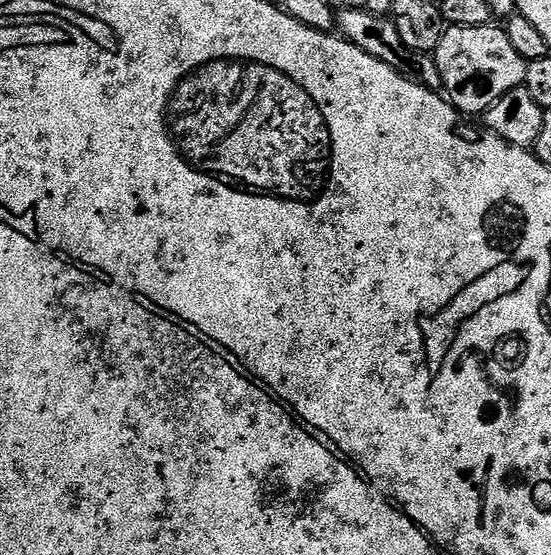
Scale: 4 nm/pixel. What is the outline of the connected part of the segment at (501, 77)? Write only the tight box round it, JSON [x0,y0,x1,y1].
[433,27,528,114]

